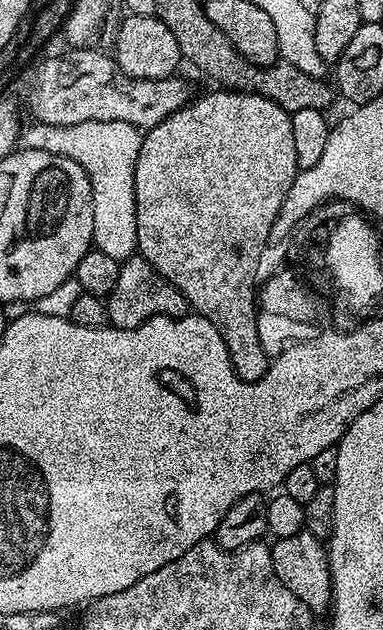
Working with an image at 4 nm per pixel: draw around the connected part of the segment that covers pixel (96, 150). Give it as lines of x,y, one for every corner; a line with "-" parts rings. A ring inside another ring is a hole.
79,122
75,126
51,126
50,124
34,123
33,128
26,127
22,131
19,141
21,148
38,148
44,152
54,152
56,156
66,156
75,161
79,166
83,166
83,170
89,175
91,182
91,190
93,191
93,217
95,218
95,226
93,227
93,243
96,251
103,254
111,254
111,258
119,261
126,261
130,256
137,252
137,227
135,226
135,158
139,158
139,146
143,135
142,129
131,126
127,122

